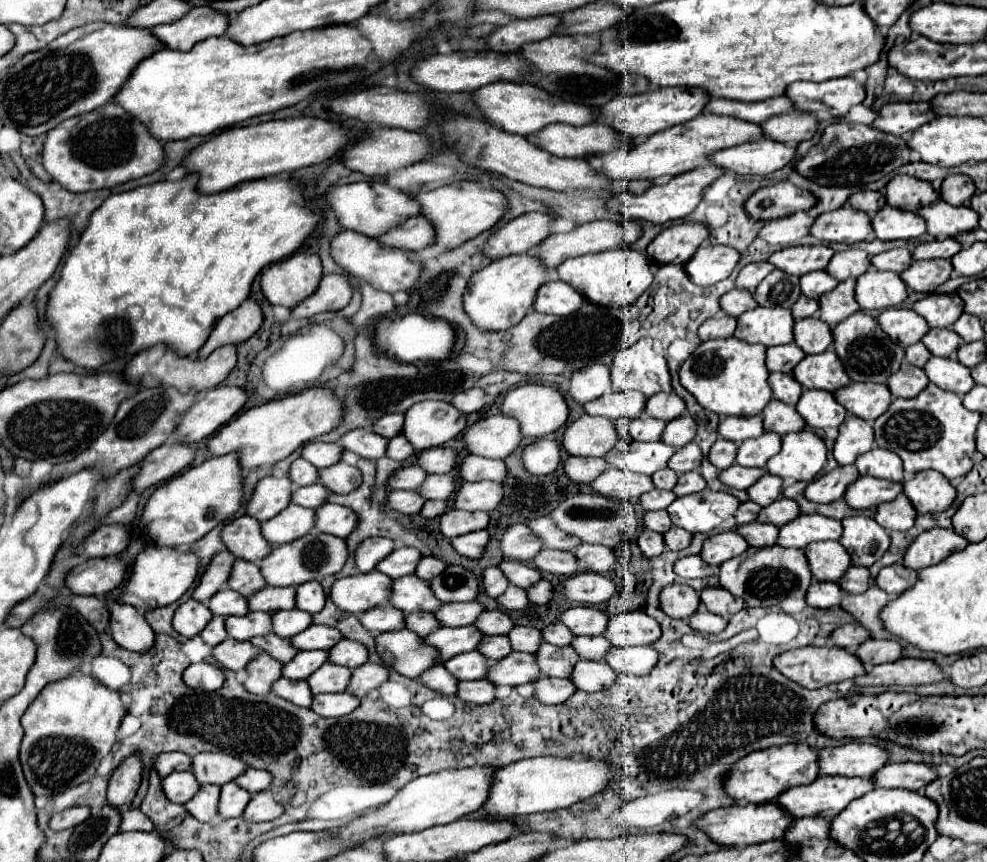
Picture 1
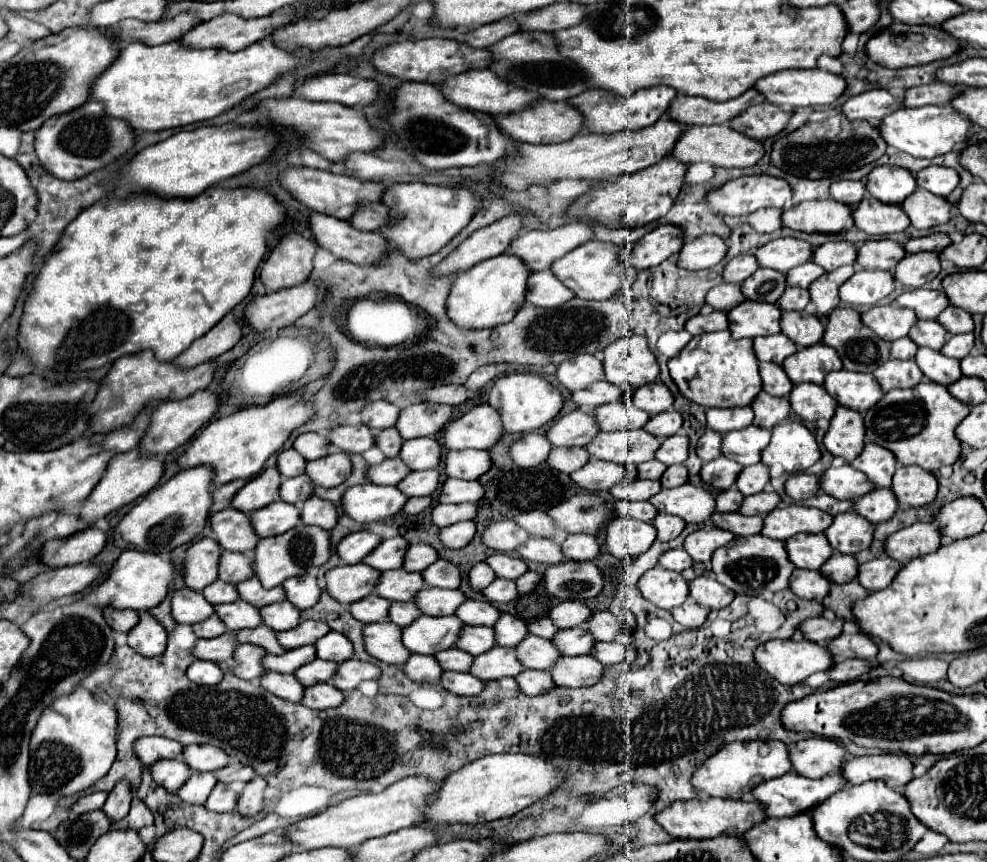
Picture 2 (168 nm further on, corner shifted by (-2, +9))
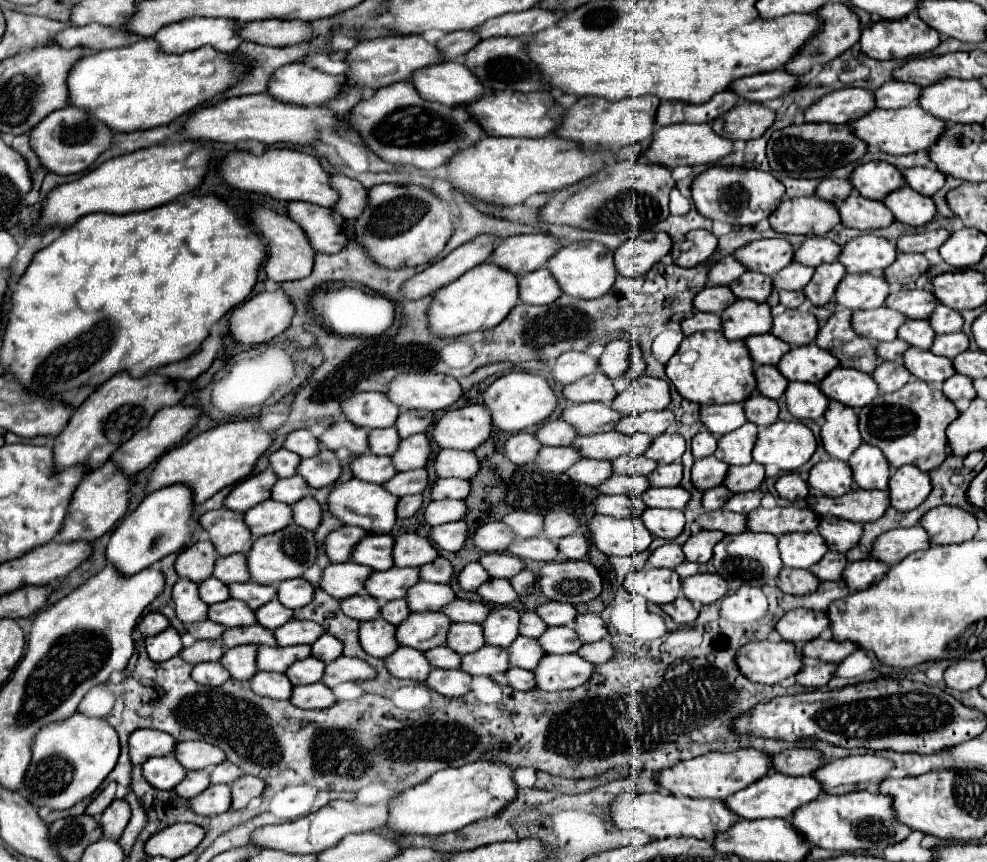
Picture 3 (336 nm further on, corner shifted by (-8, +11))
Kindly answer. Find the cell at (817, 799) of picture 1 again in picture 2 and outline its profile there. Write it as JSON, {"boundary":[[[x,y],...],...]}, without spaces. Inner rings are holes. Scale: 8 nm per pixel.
{"boundary":[[[787,772],[779,778],[773,778],[771,782],[763,782],[761,786],[757,786],[751,794],[755,800],[759,800],[761,804],[767,806],[765,814],[767,816],[777,816],[777,818],[783,818],[783,816],[795,816],[799,812],[809,812],[813,806],[825,802],[825,798],[833,796],[837,790],[843,790],[847,786],[845,782],[845,776],[839,772],[833,772],[833,774],[827,774],[819,780],[813,780],[813,778],[803,778],[801,774],[793,774],[793,772]]]}

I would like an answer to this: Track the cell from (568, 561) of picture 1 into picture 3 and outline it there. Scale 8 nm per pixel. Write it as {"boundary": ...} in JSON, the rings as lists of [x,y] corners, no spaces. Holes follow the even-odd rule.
{"boundary":[[[527,538],[527,540],[513,540],[507,548],[513,556],[521,560],[537,560],[537,562],[551,562],[557,558],[557,546],[545,538]]]}

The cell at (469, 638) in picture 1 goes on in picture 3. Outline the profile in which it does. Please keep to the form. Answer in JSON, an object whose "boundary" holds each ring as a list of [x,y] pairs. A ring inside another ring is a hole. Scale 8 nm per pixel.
{"boundary":[[[413,612],[397,626],[395,640],[403,646],[417,648],[421,652],[441,646],[447,640],[451,620],[441,612]]]}

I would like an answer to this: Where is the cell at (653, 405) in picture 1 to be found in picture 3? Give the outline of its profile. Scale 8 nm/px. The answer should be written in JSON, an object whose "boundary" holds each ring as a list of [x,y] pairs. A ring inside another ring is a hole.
{"boundary":[[[639,376],[631,380],[631,384],[615,396],[611,408],[621,414],[641,414],[647,410],[665,410],[671,402],[669,386],[661,378]]]}

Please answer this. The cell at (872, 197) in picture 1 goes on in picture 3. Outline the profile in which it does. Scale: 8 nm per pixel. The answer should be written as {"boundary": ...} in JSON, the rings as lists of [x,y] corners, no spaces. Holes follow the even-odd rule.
{"boundary":[[[829,177],[823,179],[819,188],[815,188],[815,196],[839,206],[847,198],[847,194],[851,194],[851,190],[853,188],[851,188],[849,180]]]}

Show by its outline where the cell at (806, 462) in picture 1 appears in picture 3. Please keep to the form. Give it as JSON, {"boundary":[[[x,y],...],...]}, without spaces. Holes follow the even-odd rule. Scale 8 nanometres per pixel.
{"boundary":[[[777,420],[767,428],[759,428],[753,462],[763,466],[775,464],[781,470],[791,472],[801,468],[813,456],[815,448],[815,436],[805,424]]]}

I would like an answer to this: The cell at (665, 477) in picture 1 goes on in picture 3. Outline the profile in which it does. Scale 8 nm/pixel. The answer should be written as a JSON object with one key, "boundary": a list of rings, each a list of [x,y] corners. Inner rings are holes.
{"boundary":[[[619,456],[611,460],[613,474],[629,474],[629,476],[647,476],[651,470],[657,468],[653,460],[647,460],[643,456]]]}

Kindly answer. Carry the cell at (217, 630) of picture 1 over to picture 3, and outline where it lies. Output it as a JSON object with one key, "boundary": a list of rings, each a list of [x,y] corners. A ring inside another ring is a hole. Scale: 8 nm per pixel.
{"boundary":[[[201,620],[195,624],[185,624],[185,630],[195,638],[195,640],[217,640],[223,634],[223,626],[215,624],[211,620]]]}

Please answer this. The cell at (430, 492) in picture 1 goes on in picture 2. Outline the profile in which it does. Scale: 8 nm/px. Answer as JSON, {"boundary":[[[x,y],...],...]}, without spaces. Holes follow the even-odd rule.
{"boundary":[[[423,470],[411,472],[405,480],[397,484],[407,496],[429,496],[439,486],[439,472],[437,470]]]}

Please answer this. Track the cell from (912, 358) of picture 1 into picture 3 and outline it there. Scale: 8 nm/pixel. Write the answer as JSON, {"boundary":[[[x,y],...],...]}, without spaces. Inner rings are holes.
{"boundary":[[[893,340],[893,342],[883,342],[883,344],[877,344],[875,346],[875,352],[879,356],[879,360],[901,360],[901,354],[909,348],[909,344],[905,344],[903,340]]]}

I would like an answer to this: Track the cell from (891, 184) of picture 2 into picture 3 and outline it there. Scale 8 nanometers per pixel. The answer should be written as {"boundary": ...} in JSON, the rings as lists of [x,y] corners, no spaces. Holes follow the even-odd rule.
{"boundary":[[[867,162],[859,164],[849,178],[851,186],[865,198],[883,200],[895,188],[905,186],[905,180],[897,168],[887,162]]]}

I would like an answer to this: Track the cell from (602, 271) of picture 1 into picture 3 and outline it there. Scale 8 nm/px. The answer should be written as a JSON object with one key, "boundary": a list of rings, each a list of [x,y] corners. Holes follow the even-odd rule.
{"boundary":[[[573,242],[569,246],[563,246],[547,262],[547,268],[551,276],[557,280],[563,294],[575,296],[575,298],[599,298],[607,294],[617,276],[613,266],[613,254],[599,242]]]}

